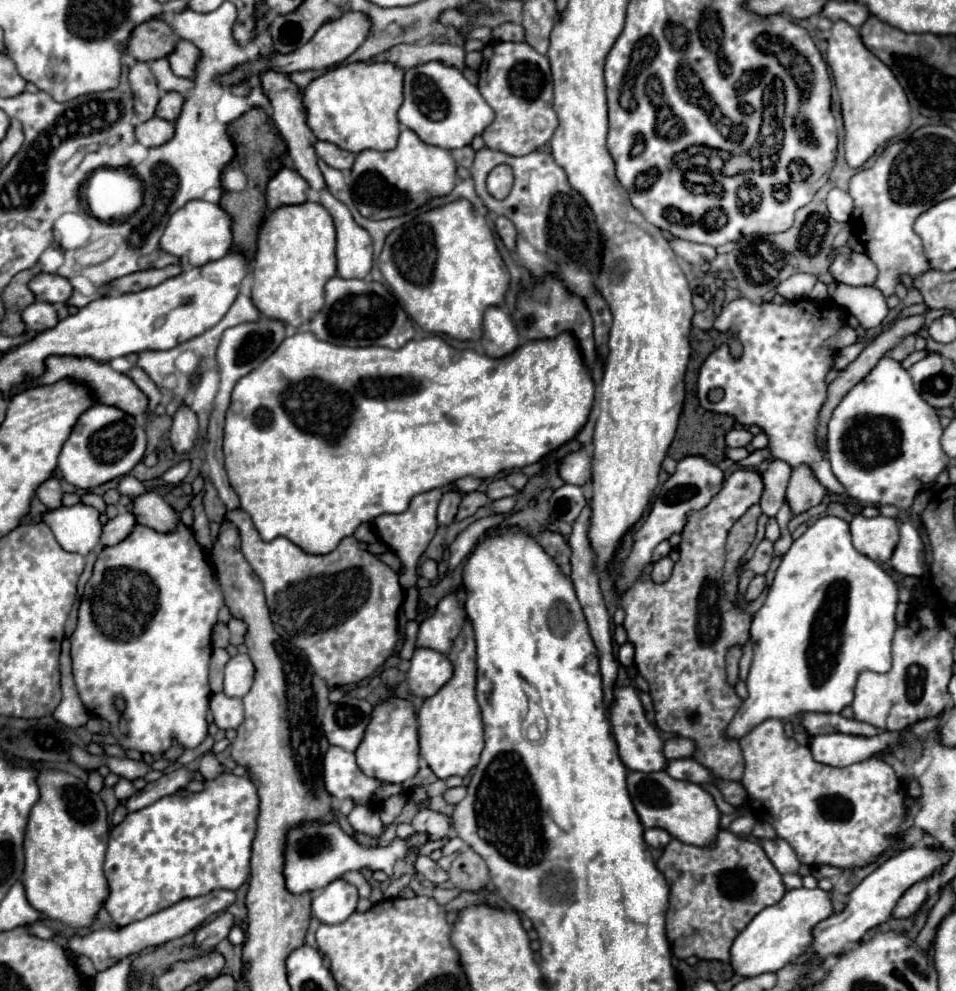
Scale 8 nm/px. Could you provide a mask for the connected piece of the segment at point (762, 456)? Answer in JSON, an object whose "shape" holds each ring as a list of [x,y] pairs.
{"shape":[[[766,448],[761,450],[756,450],[751,453],[747,458],[738,462],[742,467],[757,467],[759,466],[766,458],[770,458],[770,451]]]}

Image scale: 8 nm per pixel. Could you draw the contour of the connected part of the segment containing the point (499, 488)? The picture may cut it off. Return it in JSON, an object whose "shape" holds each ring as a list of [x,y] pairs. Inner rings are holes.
{"shape":[[[503,478],[491,480],[489,486],[487,486],[489,500],[499,500],[499,498],[505,498],[505,496],[515,496],[515,494],[517,494],[517,490],[513,486],[509,486]]]}

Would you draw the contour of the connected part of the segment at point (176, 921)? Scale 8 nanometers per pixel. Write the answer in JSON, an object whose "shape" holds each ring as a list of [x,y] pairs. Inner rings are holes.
{"shape":[[[213,890],[207,896],[197,896],[197,898],[187,898],[181,900],[157,914],[147,916],[145,920],[137,920],[131,922],[119,930],[111,930],[111,928],[103,928],[103,930],[95,930],[87,936],[73,936],[71,938],[71,950],[75,954],[85,954],[93,960],[93,966],[97,972],[103,972],[111,966],[115,966],[119,960],[139,954],[141,950],[149,948],[149,946],[157,946],[163,942],[169,942],[173,938],[185,936],[187,932],[199,928],[211,914],[219,914],[223,910],[227,910],[231,904],[235,902],[235,892],[233,890]]]}

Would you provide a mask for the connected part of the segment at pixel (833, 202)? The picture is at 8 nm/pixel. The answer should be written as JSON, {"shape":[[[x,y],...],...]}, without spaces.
{"shape":[[[833,188],[827,194],[827,208],[829,208],[829,214],[833,220],[849,222],[851,212],[853,212],[853,198],[845,190]]]}

